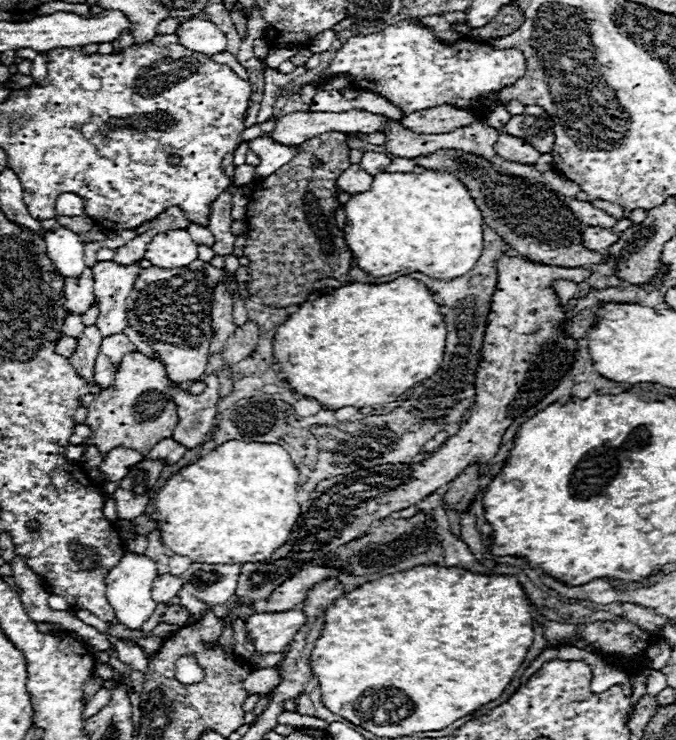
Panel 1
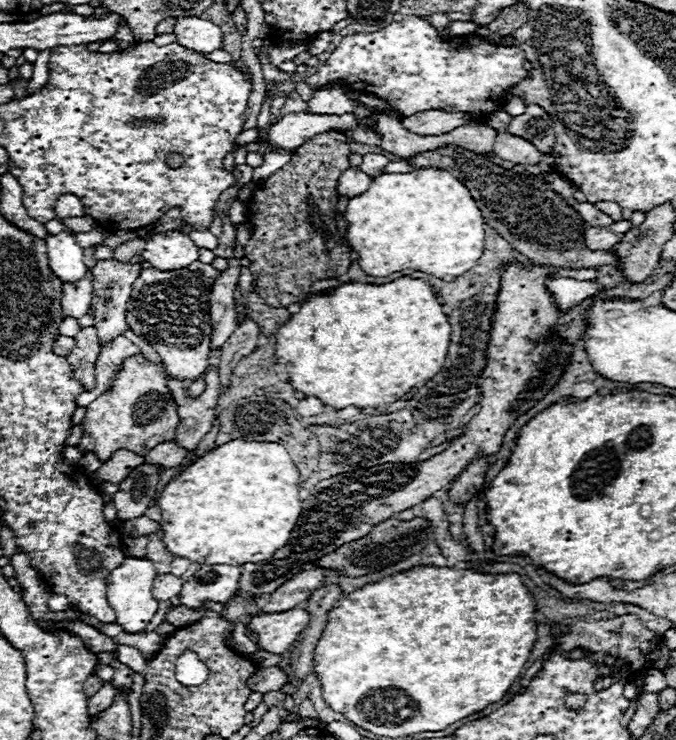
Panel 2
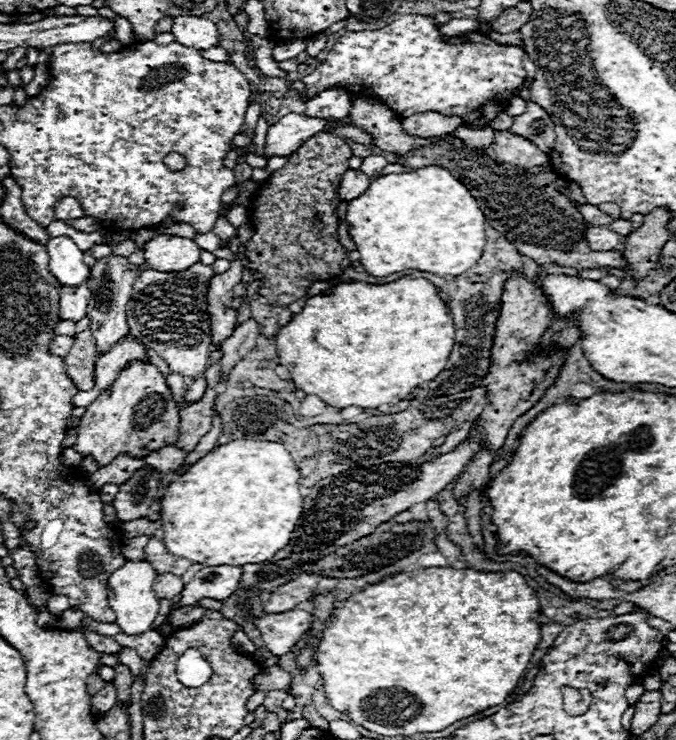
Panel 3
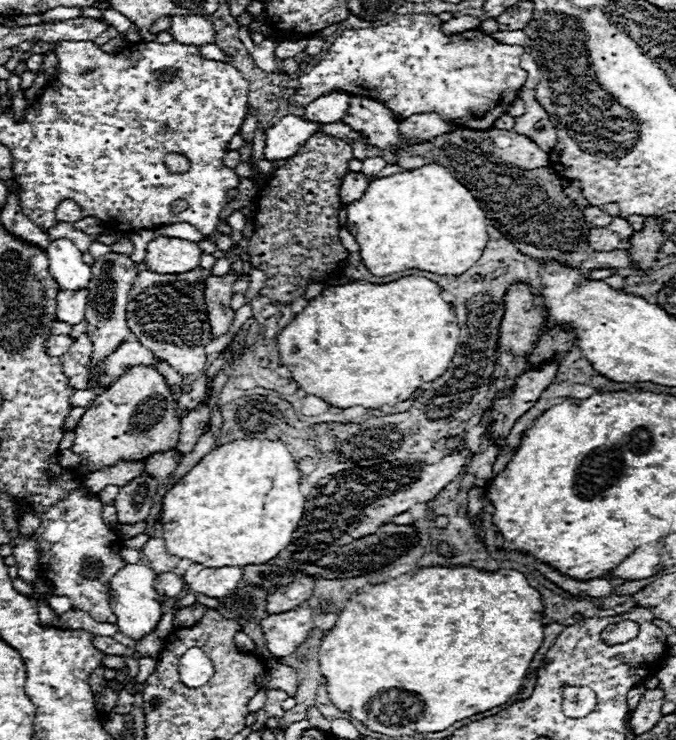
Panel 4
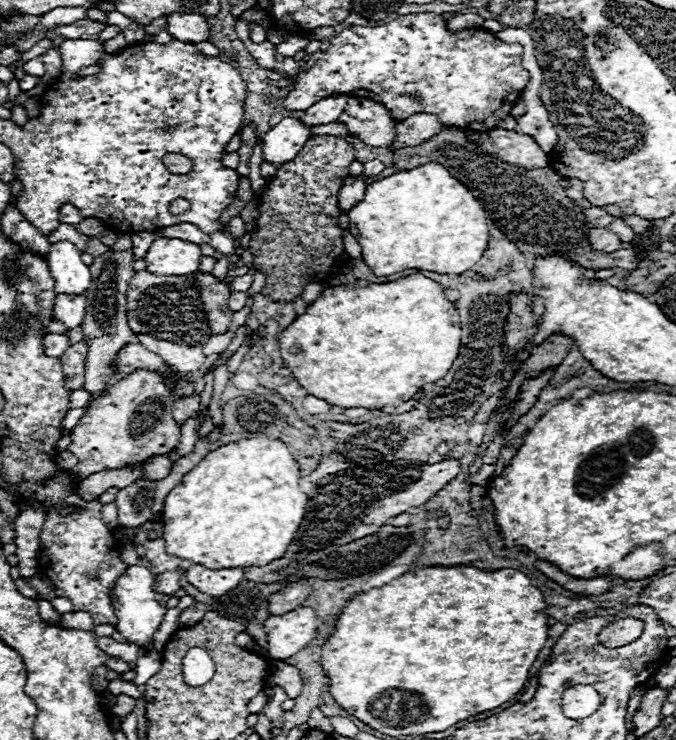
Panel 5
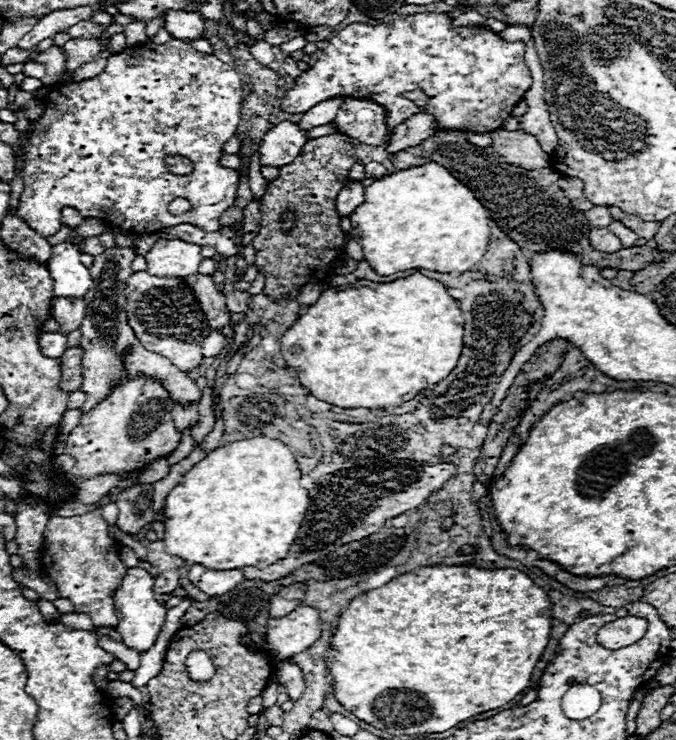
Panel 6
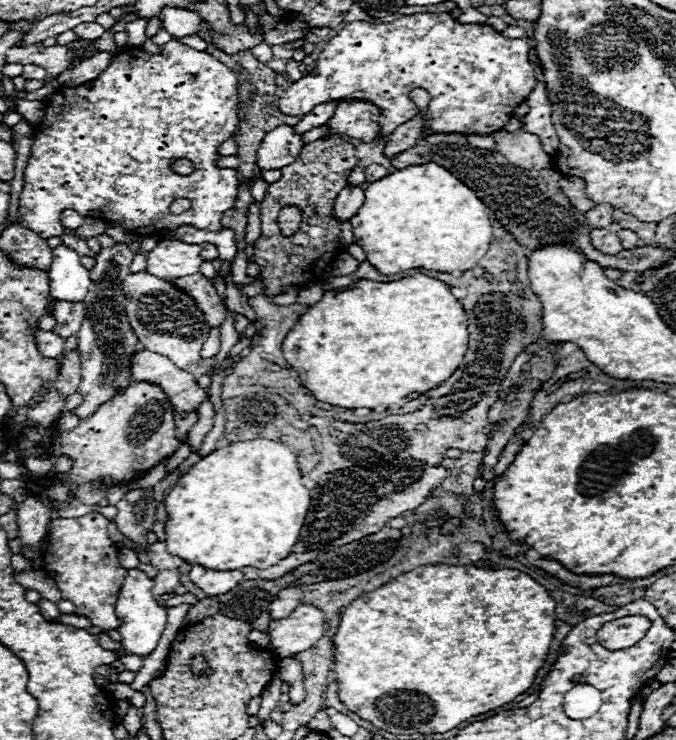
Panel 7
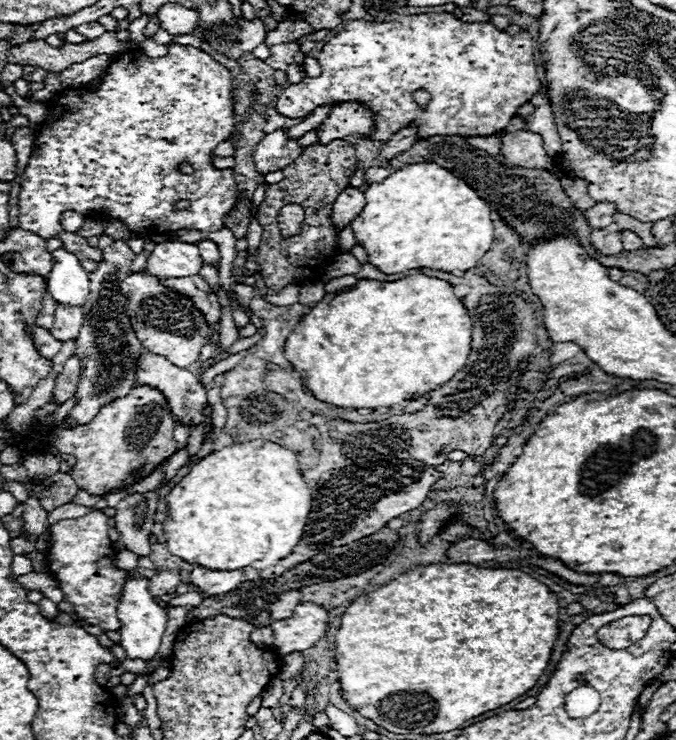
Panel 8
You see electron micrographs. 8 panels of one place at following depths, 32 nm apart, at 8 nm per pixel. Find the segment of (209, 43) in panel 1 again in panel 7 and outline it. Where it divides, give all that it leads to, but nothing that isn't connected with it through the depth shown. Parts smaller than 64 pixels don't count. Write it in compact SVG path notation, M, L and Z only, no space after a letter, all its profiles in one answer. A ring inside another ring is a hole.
M164 8L160 20L162 20L162 28L166 28L166 32L170 32L174 38L196 36L202 24L198 12L184 8Z

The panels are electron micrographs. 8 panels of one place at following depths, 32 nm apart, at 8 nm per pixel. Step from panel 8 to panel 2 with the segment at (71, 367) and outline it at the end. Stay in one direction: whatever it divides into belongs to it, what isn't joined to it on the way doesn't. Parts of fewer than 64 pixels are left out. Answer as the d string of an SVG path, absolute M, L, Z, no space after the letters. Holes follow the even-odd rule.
M84 328L82 332L76 334L76 346L72 350L70 356L66 356L66 360L72 364L74 376L86 386L92 388L94 386L94 362L100 354L100 342L98 342L98 334L96 328Z

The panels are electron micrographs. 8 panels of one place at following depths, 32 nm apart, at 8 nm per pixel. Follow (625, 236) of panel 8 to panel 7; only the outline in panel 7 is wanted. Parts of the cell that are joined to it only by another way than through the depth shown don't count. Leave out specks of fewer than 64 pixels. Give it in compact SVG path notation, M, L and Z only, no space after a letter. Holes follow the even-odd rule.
M616 222L612 224L612 228L614 228L614 232L620 236L620 240L622 240L622 246L624 246L624 248L636 248L636 246L640 246L640 238L638 238L632 230L618 228L618 224L616 224Z

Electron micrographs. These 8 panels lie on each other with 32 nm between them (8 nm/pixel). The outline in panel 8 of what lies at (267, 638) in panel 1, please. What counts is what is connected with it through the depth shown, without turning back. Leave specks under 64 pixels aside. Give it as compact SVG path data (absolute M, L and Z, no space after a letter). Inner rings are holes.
M302 602L294 610L294 616L272 622L272 650L278 656L288 656L292 652L304 652L312 648L328 628L326 610L312 602Z

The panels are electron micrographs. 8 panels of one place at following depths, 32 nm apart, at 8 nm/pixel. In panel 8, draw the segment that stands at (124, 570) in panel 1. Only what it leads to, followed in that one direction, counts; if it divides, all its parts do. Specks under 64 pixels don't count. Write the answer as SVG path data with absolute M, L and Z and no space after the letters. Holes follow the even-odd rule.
M130 572L126 582L124 582L124 590L122 590L122 600L118 604L118 618L120 618L120 646L126 650L126 654L130 658L140 658L140 660L150 660L156 650L160 648L160 640L168 622L168 614L166 608L158 606L154 602L154 596L150 596L148 592L150 580L138 576L136 572Z

